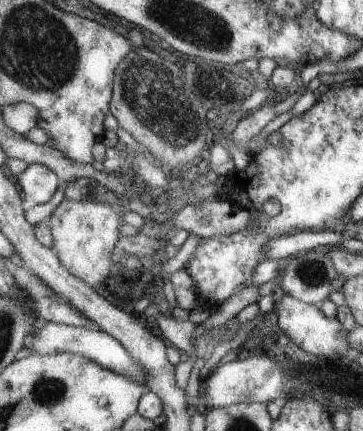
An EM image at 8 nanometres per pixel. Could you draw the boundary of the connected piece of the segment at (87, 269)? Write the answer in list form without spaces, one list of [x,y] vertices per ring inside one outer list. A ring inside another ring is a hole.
[[[66,200],[58,204],[51,216],[54,246],[60,262],[72,272],[72,276],[84,280],[92,288],[98,288],[111,273],[114,265],[114,249],[120,238],[120,214],[112,204],[91,200]]]

